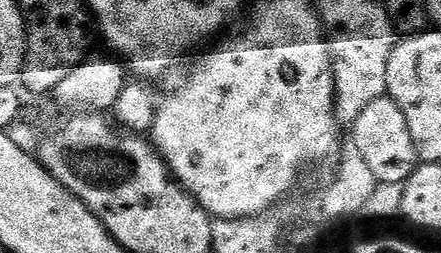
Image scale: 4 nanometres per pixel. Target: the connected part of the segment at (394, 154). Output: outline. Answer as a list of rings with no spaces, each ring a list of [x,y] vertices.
[[[389,95],[376,98],[376,102],[370,103],[362,111],[360,118],[356,118],[352,132],[352,147],[358,151],[360,158],[364,158],[364,163],[368,170],[372,170],[379,185],[401,186],[417,170],[420,161],[416,146],[412,142],[412,130],[408,130],[408,118],[404,118],[404,110],[400,110],[400,106],[396,106],[396,102]]]

